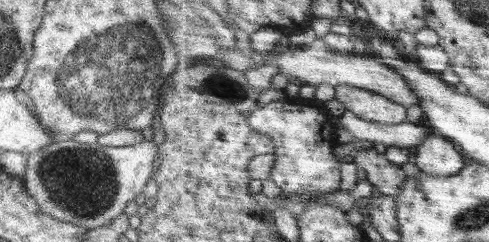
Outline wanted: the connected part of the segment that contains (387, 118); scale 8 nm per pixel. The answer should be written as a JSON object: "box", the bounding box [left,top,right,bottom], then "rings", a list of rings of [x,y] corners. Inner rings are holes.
{"box":[336,84,408,125],"rings":[[[350,84],[337,86],[336,89],[336,99],[343,102],[347,110],[368,121],[392,125],[408,119],[408,107],[383,94]]]}

